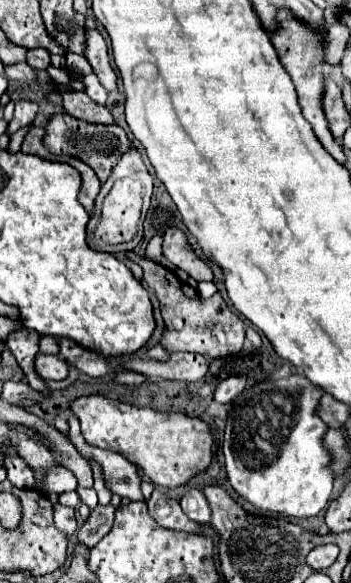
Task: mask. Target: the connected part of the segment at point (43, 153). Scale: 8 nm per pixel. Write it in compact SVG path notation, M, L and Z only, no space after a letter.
M31 126L31 130L25 134L23 138L23 146L21 146L21 152L25 154L35 154L39 158L51 158L51 160L69 160L67 156L53 156L49 154L43 144L41 144L41 136L43 136L43 128L35 128Z

